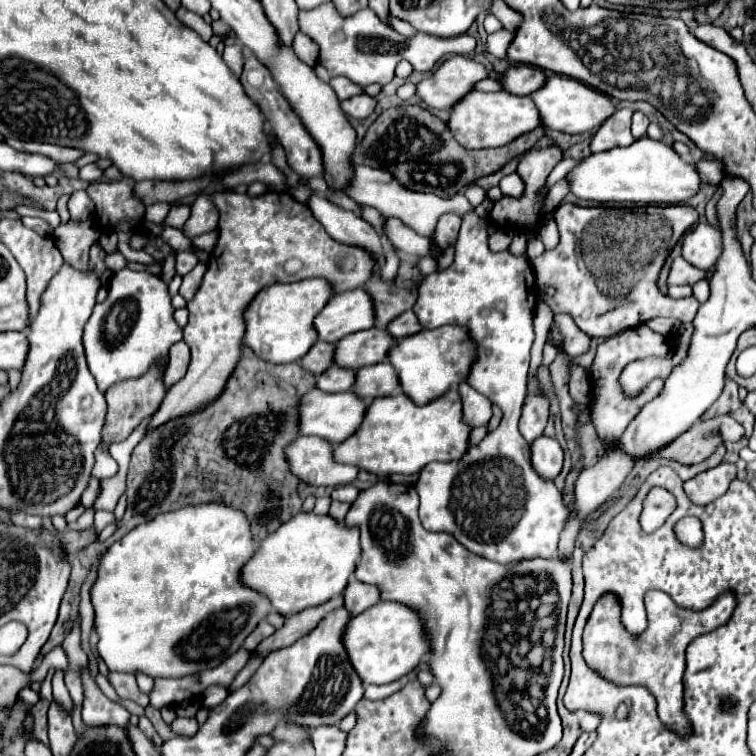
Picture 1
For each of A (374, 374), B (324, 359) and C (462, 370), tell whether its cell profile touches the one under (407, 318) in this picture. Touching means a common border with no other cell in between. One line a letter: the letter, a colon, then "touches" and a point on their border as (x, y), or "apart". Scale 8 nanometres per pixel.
A: apart
B: apart
C: touches (410, 334)

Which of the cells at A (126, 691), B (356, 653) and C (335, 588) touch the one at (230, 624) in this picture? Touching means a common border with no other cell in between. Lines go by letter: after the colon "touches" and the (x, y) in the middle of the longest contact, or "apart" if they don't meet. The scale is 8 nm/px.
A: touches (122, 672)
B: apart
C: touches (253, 588)

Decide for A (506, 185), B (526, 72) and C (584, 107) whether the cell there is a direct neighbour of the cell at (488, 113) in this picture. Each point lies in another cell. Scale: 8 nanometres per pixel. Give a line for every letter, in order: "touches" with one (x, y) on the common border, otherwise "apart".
A: apart
B: touches (516, 94)
C: touches (537, 109)

